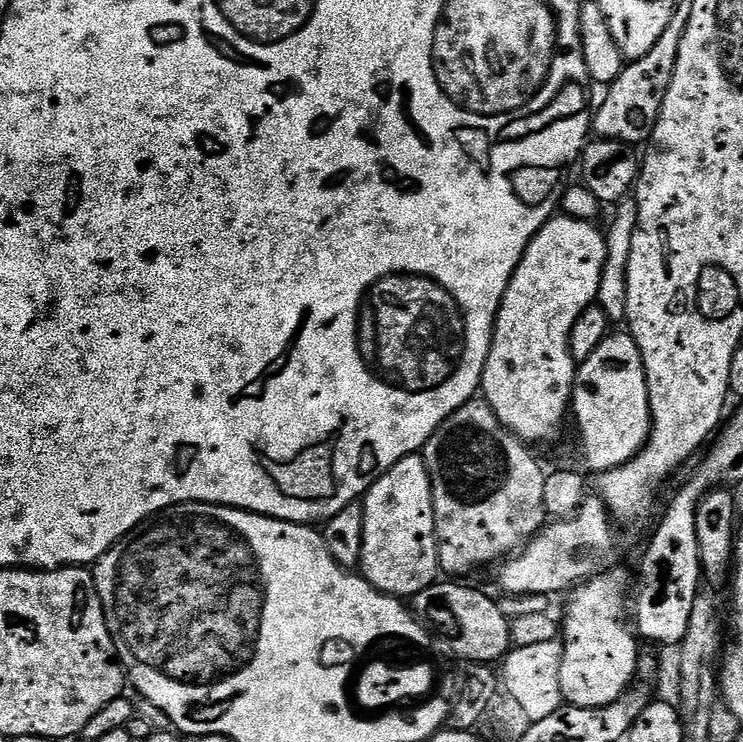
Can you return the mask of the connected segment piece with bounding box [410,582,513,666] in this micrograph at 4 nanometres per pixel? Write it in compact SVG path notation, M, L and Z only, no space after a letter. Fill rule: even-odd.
M437 582L431 584L426 590L422 590L416 596L411 597L411 604L415 608L420 608L421 613L428 615L432 623L436 623L437 627L441 627L442 633L451 633L451 637L460 644L462 658L469 664L482 664L485 666L495 665L497 662L503 661L513 647L511 623L509 617L504 617L504 612L487 596L484 592L479 592L476 588L471 588L468 582L448 582L452 584L443 584Z

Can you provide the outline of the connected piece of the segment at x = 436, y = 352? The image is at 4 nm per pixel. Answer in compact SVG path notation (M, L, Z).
M408 268L384 272L360 292L360 300L356 300L356 356L376 384L404 392L404 396L440 392L460 372L464 352L468 352L468 312L464 312L460 296L432 272L408 272Z

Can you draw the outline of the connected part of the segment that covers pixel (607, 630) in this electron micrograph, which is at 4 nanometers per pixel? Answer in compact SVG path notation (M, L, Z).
M611 568L593 580L576 585L567 597L564 622L562 618L561 694L571 707L606 706L636 680L637 637L629 621L628 624L624 621L624 615L630 612L630 580L628 584L622 568Z

